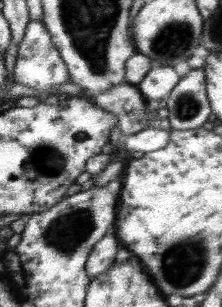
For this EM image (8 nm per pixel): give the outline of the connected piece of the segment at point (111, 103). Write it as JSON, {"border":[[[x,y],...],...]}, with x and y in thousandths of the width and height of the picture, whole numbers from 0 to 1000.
{"border":[[[536,274],[410,322],[523,375],[523,410],[554,440],[599,440],[685,407],[658,365],[658,322],[613,277]]]}

